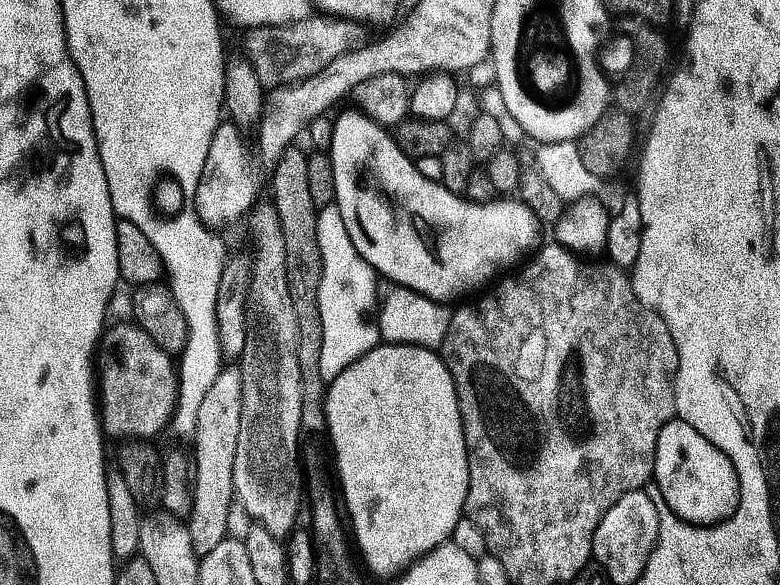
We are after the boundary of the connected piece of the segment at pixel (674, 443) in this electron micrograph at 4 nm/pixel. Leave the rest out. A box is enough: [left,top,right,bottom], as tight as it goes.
[654,418,740,526]

